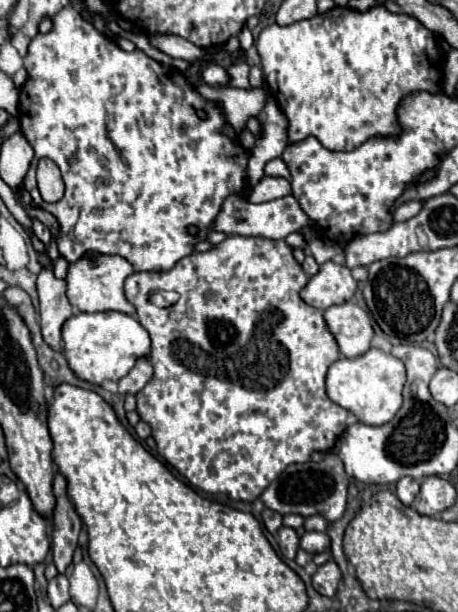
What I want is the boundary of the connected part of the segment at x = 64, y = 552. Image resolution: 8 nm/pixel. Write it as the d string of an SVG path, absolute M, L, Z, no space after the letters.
M56 472L54 476L54 496L56 496L56 508L54 508L54 538L52 538L52 560L58 568L58 572L66 572L66 568L72 562L74 548L78 544L78 534L82 530L82 518L78 516L74 504L68 498L66 492L66 478Z

